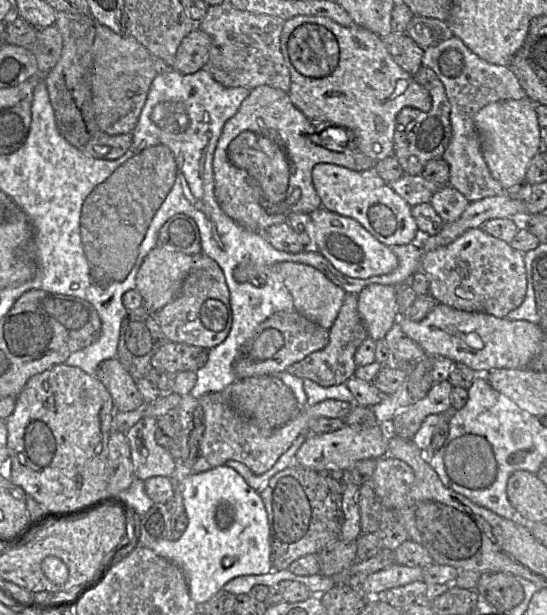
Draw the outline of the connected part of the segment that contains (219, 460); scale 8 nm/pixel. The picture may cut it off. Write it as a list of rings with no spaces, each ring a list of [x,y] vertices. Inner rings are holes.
[[[222,392],[207,393],[198,401],[205,420],[205,430],[199,443],[199,455],[203,456],[211,467],[235,460],[246,465],[256,475],[268,471],[300,435],[310,435],[312,420],[319,417],[345,419],[356,406],[335,399],[324,400],[313,406],[304,406],[299,414],[284,426],[276,430],[264,430],[237,413]]]

